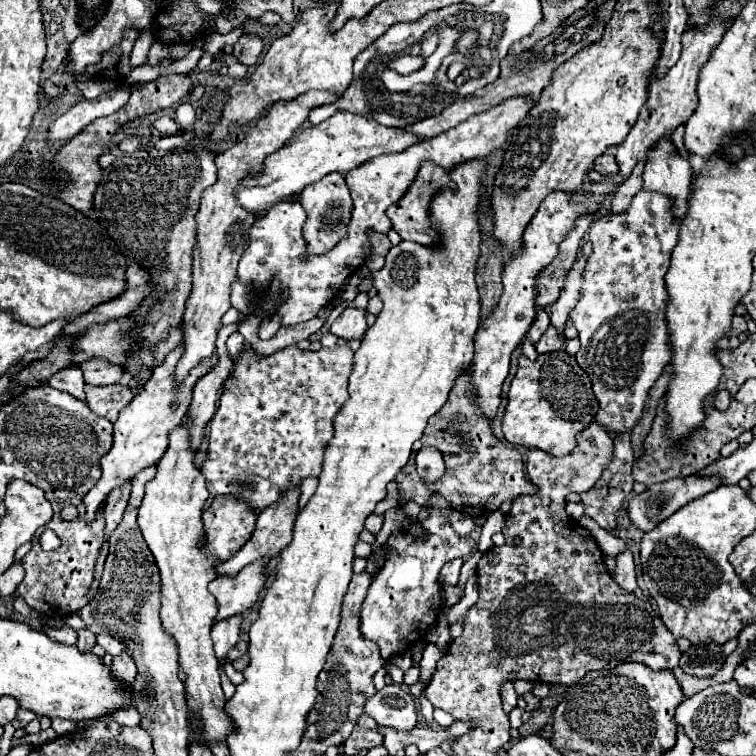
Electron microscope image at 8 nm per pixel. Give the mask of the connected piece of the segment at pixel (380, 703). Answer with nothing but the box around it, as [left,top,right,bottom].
[364,684,418,730]

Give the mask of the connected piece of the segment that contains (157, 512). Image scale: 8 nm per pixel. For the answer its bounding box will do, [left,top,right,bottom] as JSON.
[137,424,234,742]

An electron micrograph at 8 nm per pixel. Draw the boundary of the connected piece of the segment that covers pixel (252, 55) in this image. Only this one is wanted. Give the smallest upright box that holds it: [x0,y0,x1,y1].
[232,34,262,66]

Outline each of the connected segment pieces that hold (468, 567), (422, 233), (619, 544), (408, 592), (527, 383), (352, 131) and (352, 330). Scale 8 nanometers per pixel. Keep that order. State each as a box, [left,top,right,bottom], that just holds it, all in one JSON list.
[[458,551,482,596],[386,164,454,248],[580,516,626,556],[362,494,476,658],[502,350,598,456],[238,110,422,216],[330,306,366,340]]

